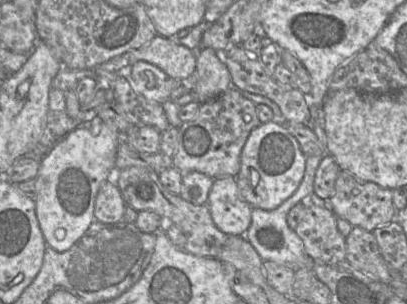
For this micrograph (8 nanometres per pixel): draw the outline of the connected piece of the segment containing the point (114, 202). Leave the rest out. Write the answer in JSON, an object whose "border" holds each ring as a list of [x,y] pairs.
{"border":[[[104,181],[96,195],[94,219],[101,223],[116,223],[123,220],[125,201],[119,188]]]}

